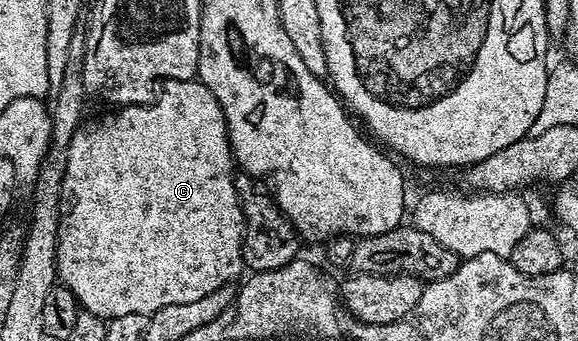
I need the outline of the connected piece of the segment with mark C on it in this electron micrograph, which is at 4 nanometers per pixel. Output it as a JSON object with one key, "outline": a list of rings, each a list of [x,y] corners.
{"outline":[[[179,81],[168,87],[171,88],[152,102],[119,107],[112,110],[115,111],[112,115],[103,115],[100,119],[88,118],[80,123],[73,133],[73,141],[69,141],[63,192],[59,198],[59,236],[56,239],[58,282],[72,291],[82,310],[105,320],[125,317],[129,313],[150,317],[153,313],[157,313],[157,309],[165,309],[165,305],[185,305],[185,301],[201,301],[201,297],[209,297],[209,293],[238,280],[239,270],[244,270],[245,267],[243,205],[239,201],[239,191],[235,188],[233,174],[231,175],[233,156],[231,142],[227,136],[227,122],[221,105],[217,97],[209,93],[204,83]]]}

